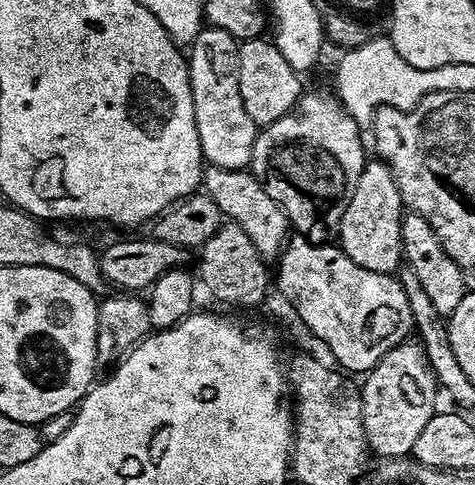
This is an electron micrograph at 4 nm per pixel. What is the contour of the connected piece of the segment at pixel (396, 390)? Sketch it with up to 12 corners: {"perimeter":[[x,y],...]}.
{"perimeter":[[420,341],[383,355],[359,389],[366,447],[412,455],[438,409]]}

